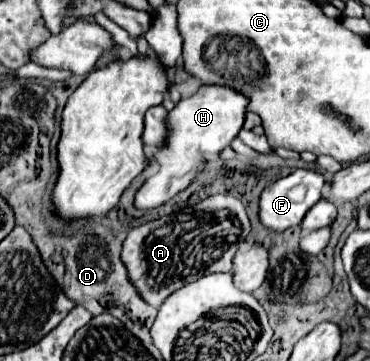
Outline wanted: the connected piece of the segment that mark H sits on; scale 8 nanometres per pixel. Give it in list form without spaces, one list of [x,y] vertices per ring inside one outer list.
[[[201,85],[195,95],[181,99],[167,117],[171,125],[167,145],[155,155],[159,171],[153,177],[149,177],[137,191],[135,207],[155,209],[173,195],[177,195],[181,189],[185,189],[203,169],[201,155],[219,153],[225,149],[225,145],[229,145],[237,137],[245,121],[245,109],[247,109],[247,97],[225,85]]]

